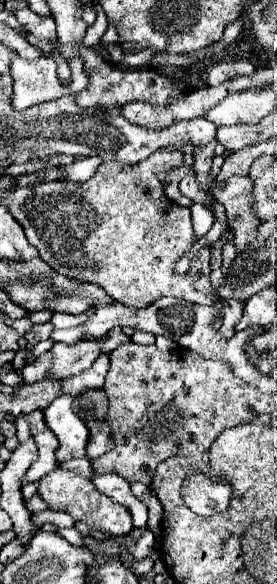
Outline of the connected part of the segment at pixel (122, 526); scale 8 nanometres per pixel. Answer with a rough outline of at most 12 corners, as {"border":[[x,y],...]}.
{"border":[[53,470],[37,482],[49,510],[91,530],[125,536],[125,506],[99,494],[89,478]]}

